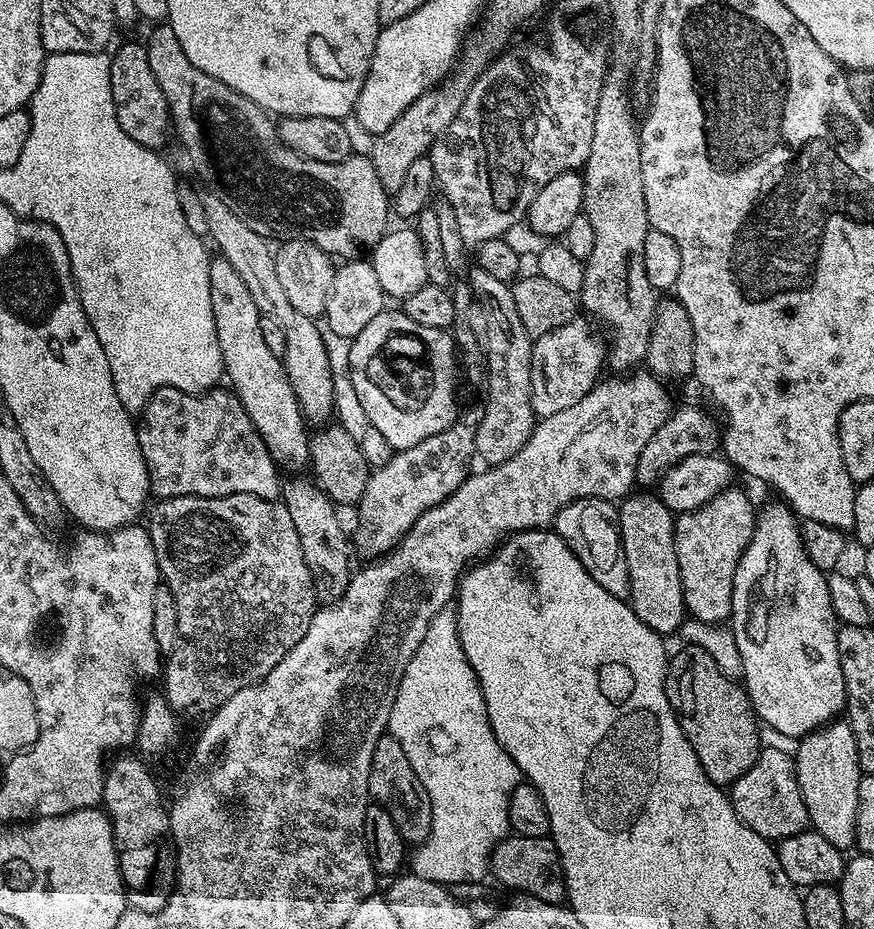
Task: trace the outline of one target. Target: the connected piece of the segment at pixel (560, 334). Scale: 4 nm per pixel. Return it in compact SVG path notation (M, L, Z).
M577 318L550 330L550 334L535 337L532 345L532 405L537 417L558 414L566 406L574 406L601 379L600 371L606 368L606 344L596 336L588 336L589 321Z

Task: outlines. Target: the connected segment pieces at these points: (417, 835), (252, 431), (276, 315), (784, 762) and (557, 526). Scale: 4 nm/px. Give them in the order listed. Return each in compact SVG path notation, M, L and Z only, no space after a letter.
M390 734L378 738L378 746L374 746L374 758L370 762L368 795L379 807L386 810L386 814L390 814L390 818L394 818L394 826L398 826L398 834L402 834L405 845L418 845L430 834L430 798L422 782L418 782L418 774L414 774L410 758L406 758L406 750L402 750L398 738Z
M217 386L199 394L159 388L138 414L136 433L153 497L254 494L274 500L280 495L281 469L266 450L242 402L227 387Z
M208 194L204 200L204 224L216 243L216 252L238 270L242 282L246 282L250 295L254 298L261 316L274 318L282 326L286 334L286 350L283 354L284 369L290 378L290 386L294 386L294 394L304 412L305 421L316 426L329 423L332 411L336 408L336 380L332 377L332 360L328 357L328 344L324 341L325 333L315 319L306 314L300 314L290 306L290 298L282 290L278 270L276 269L276 253L273 245L265 237L260 236L230 206L224 199L215 194Z
M761 747L754 766L731 784L730 799L738 818L766 841L779 842L809 831L808 811L798 786L795 759L780 748Z
M582 498L562 506L554 521L554 531L564 539L566 546L582 562L582 566L602 586L619 600L628 600L630 590L630 570L626 570L626 554L622 546L620 529L617 524L618 508L613 501L602 498Z

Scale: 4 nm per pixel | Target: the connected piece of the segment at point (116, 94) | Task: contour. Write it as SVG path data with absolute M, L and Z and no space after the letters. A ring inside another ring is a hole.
M143 43L124 44L117 52L111 53L110 90L114 98L114 110L118 118L118 126L138 142L138 146L163 149L163 144L170 138L170 117L168 103L162 94L162 86L158 86L158 78L150 70L148 49Z

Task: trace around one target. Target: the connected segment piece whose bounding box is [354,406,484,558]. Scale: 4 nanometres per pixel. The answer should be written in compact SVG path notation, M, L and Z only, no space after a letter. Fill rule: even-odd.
M483 407L468 408L457 415L455 422L442 434L434 434L434 438L426 438L418 442L418 446L410 446L393 451L382 467L375 469L366 482L366 490L362 494L356 516L356 536L354 532L354 548L364 558L379 558L388 555L404 535L434 506L438 506L450 494L462 486L462 482L470 474L472 460L476 456L476 439L478 426L482 422Z

